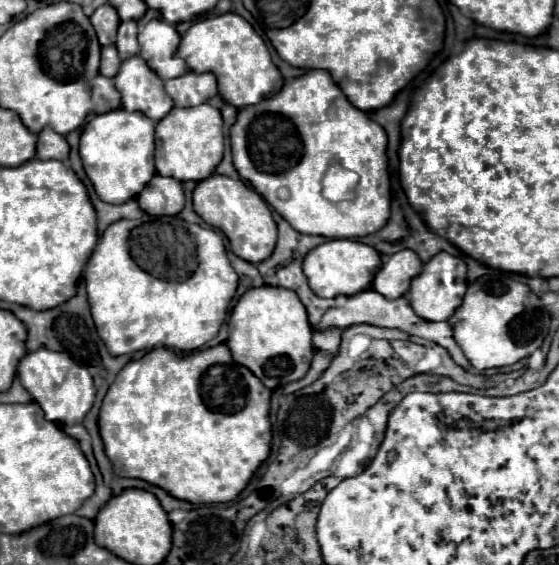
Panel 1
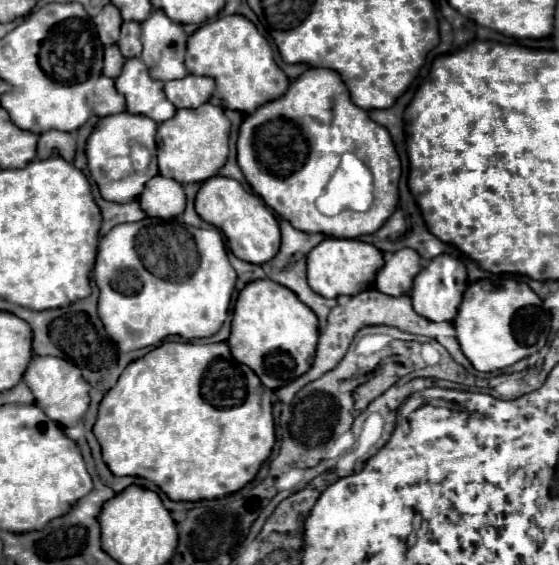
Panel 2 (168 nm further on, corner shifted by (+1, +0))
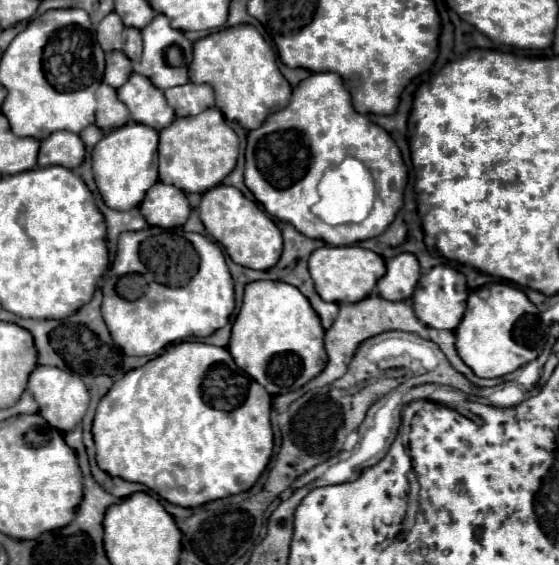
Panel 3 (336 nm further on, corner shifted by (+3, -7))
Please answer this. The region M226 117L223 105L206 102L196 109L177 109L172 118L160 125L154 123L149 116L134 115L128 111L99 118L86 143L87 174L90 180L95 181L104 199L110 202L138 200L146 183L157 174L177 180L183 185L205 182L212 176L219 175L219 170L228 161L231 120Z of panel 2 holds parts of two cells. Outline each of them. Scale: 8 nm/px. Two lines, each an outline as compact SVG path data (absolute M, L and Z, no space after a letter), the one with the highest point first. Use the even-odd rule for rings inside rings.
M206 102L196 109L177 109L172 118L161 122L155 138L159 174L183 185L219 175L228 161L231 120L226 117L223 105Z
M125 111L99 118L86 143L88 176L95 181L100 194L110 202L138 200L146 183L159 174L157 164L156 134L158 123L149 116Z

